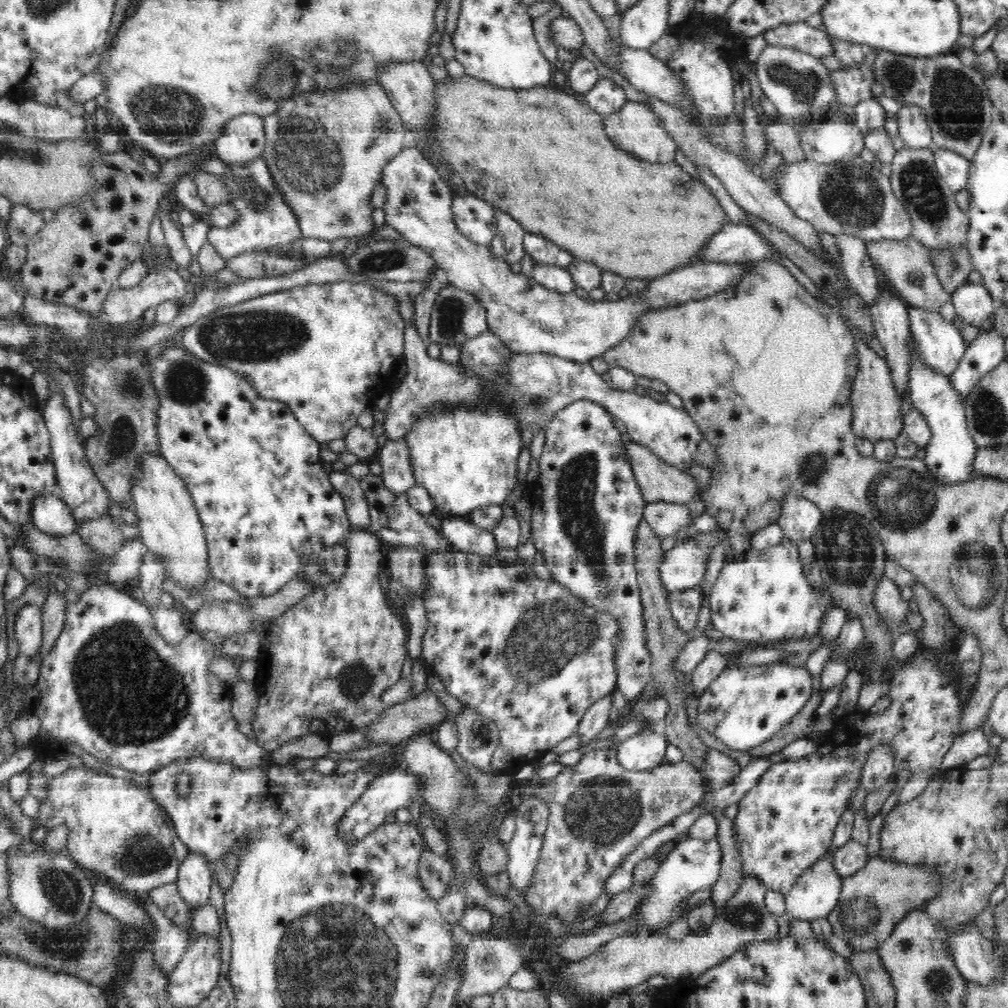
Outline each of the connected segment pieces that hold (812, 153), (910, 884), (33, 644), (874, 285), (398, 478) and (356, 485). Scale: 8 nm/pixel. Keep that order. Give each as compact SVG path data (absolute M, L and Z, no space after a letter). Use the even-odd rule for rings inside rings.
M839 116L804 125L799 130L805 158L825 165L858 157L865 147L858 126L848 124Z
M882 858L870 859L858 872L843 878L838 904L827 919L832 925L833 934L846 940L851 948L856 948L856 951L874 951L890 936L895 923L900 922L910 910L922 906L922 902L934 898L934 894L938 894L938 873L922 870L922 865L894 866L894 861L882 862Z
M28 605L20 608L15 623L15 637L18 642L19 652L28 658L34 656L41 648L43 641L43 623L41 608Z
M833 235L841 256L841 267L850 286L858 291L864 303L871 307L877 299L882 283L878 271L868 257L868 243L860 237Z
M404 437L396 441L386 441L378 450L376 459L382 465L382 479L384 485L395 496L407 494L416 483L412 463L410 463L410 449Z
M348 471L332 472L329 474L329 482L335 492L343 499L346 506L346 513L354 528L359 530L369 530L370 513L368 513L368 503L359 480Z

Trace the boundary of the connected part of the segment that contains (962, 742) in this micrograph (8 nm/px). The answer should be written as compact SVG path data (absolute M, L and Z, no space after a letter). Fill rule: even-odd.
M986 728L960 733L941 762L942 770L964 767L965 763L974 758L986 755L991 748L989 735Z

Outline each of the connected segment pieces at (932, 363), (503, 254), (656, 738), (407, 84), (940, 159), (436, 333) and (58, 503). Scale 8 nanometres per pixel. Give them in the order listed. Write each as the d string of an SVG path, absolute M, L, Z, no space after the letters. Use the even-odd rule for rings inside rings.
M909 307L910 334L914 337L914 345L918 351L918 357L934 371L934 373L952 374L960 364L966 350L966 341L962 340L962 334L953 322L946 322L940 313Z
M495 209L498 234L490 241L489 247L494 255L503 258L508 265L520 263L524 256L523 238L527 233L518 221L502 214L502 210Z
M644 729L623 740L615 754L626 770L650 770L665 762L668 743L662 734Z
M422 61L386 64L387 68L380 73L376 82L388 94L388 98L398 111L406 131L412 133L412 139L416 139L415 146L422 146L422 142L431 138L430 114L434 114L434 79L432 79L432 74L428 72Z
M934 147L934 168L954 192L966 189L971 161L951 150Z
M445 286L435 298L435 304L431 310L429 325L429 338L442 346L461 345L466 339L474 338L488 331L485 306L470 292L461 288Z
M39 495L31 506L31 523L46 535L67 536L77 531L71 509L55 495Z

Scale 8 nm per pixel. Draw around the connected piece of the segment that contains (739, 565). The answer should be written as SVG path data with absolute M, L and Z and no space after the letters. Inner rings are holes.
M783 539L780 544L766 548L760 553L751 553L747 557L739 557L731 563L724 564L709 595L712 626L730 640L760 646L780 645L782 641L798 641L817 636L814 632L818 632L820 620L826 608L832 604L832 597L816 596L808 588L798 555L798 544Z

